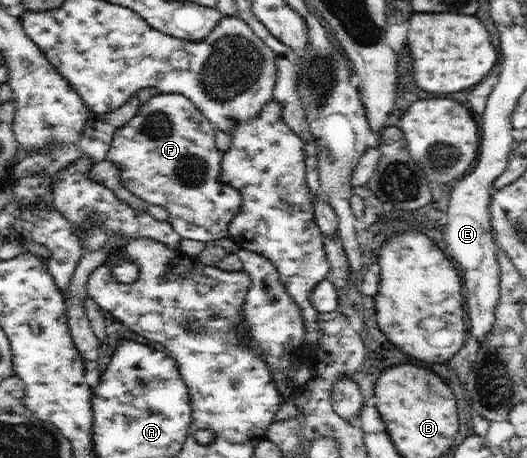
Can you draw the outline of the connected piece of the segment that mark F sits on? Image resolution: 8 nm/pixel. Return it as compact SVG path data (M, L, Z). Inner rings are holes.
M160 93L148 99L139 106L137 115L130 119L123 127L118 127L115 132L113 141L110 145L110 152L106 160L114 162L120 168L121 183L138 198L143 201L160 205L169 212L167 221L173 226L173 229L183 238L190 240L200 240L200 242L208 243L209 241L220 240L220 238L228 238L230 221L236 216L236 213L242 206L242 199L239 192L230 184L226 184L221 179L221 162L223 152L215 145L215 128L213 124L198 110L198 107L183 94L176 93Z

